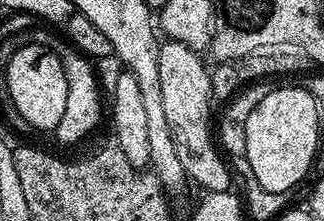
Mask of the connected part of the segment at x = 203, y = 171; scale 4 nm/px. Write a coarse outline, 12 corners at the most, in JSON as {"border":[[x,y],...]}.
{"border":[[162,42],[159,85],[186,178],[232,188],[213,134],[210,70]]}

